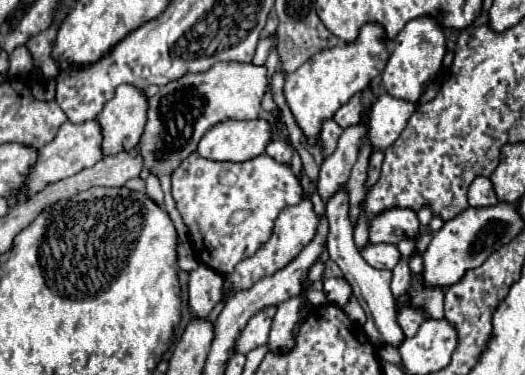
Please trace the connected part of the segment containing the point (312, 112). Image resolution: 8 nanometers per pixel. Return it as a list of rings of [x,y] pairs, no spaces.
[[[367,22],[361,26],[359,36],[353,42],[343,42],[335,48],[325,48],[307,60],[301,68],[285,78],[285,98],[287,104],[301,126],[309,144],[317,142],[321,122],[333,118],[339,106],[343,106],[353,94],[371,86],[371,82],[381,74],[385,62],[391,54],[391,42],[385,40],[385,30],[377,22]]]

